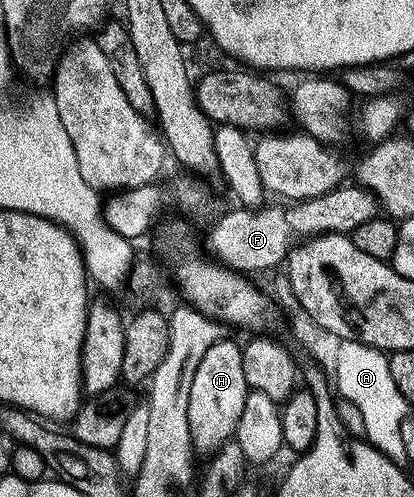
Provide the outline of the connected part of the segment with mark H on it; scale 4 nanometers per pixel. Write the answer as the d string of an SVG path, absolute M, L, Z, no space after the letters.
M210 355L202 359L195 370L193 383L189 387L189 431L191 444L201 454L214 454L226 441L235 436L238 419L249 390L245 379L242 356L216 357Z

